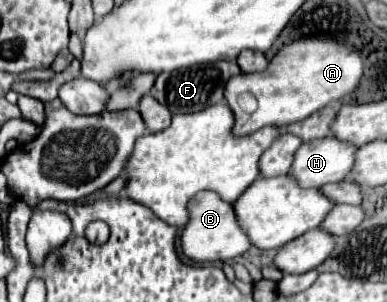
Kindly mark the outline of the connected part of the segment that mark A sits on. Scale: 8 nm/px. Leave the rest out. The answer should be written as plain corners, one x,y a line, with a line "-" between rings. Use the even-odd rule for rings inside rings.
305,38
291,42
283,46
269,60
267,70
229,78
225,86
225,100
235,116
233,134
245,136
263,126
285,128
293,122
299,122
311,116
315,110
321,110
323,106
341,100
345,94
355,90
361,74
363,74
363,60
353,50
353,46
319,38
309,38
309,40
-
245,92
257,100
255,112
245,112
239,106
239,96

